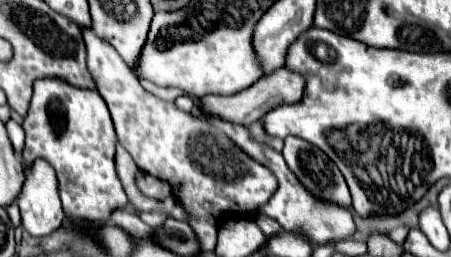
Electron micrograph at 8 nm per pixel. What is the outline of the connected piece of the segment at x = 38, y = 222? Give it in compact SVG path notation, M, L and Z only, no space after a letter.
M35 159L31 163L31 167L27 165L23 169L23 173L25 173L25 183L23 183L21 193L17 195L17 205L21 209L21 225L31 235L37 235L37 237L49 235L49 233L57 231L63 221L63 207L61 207L61 197L59 197L57 175L55 175L53 167L49 163L45 163L43 159Z

